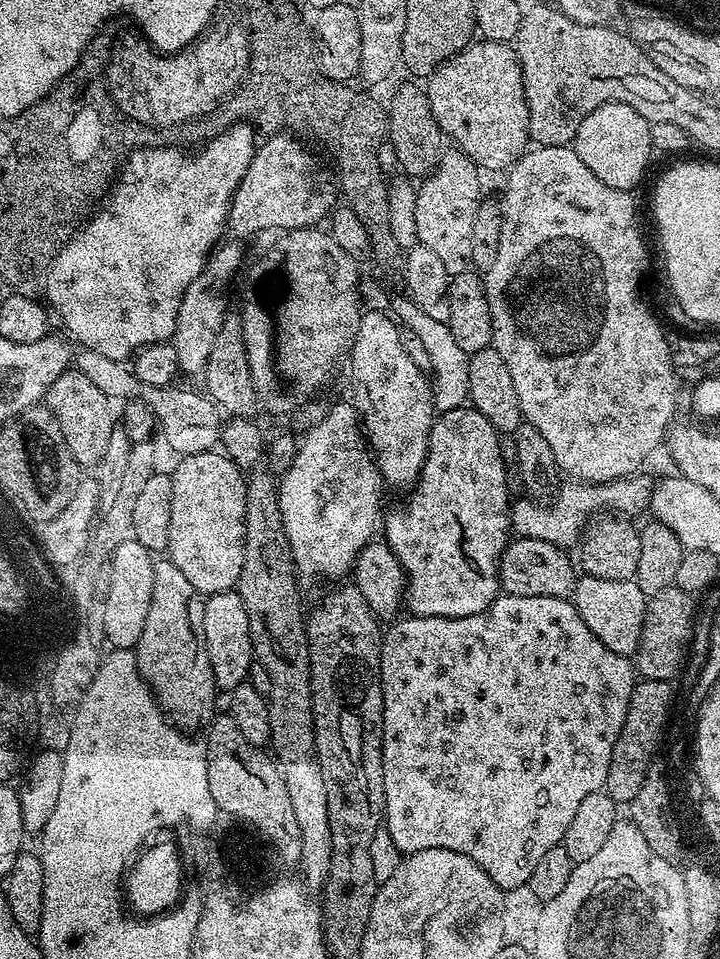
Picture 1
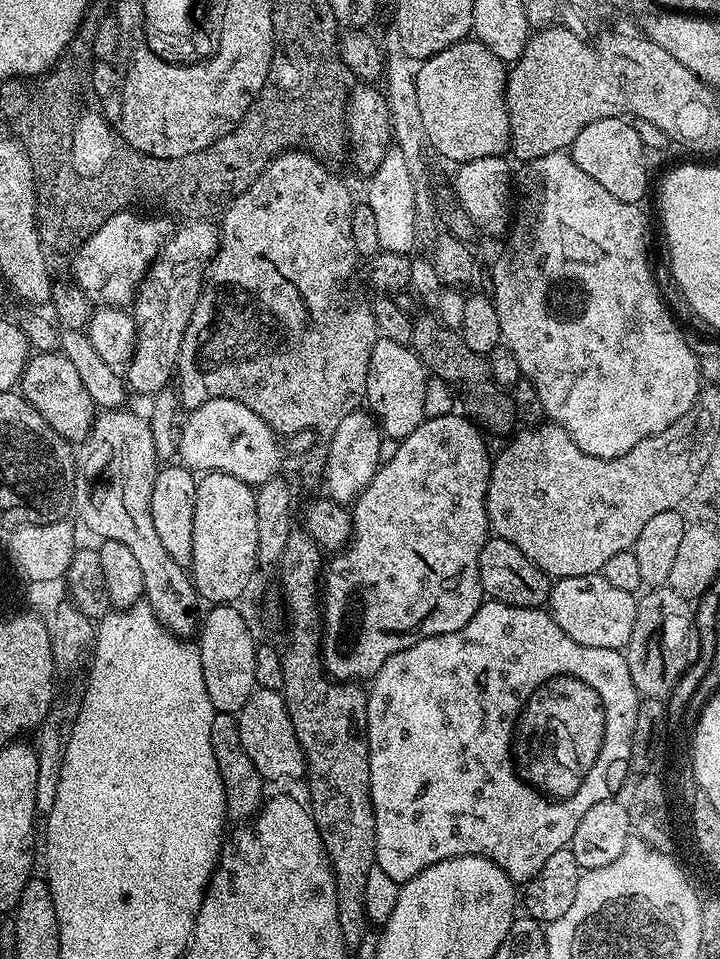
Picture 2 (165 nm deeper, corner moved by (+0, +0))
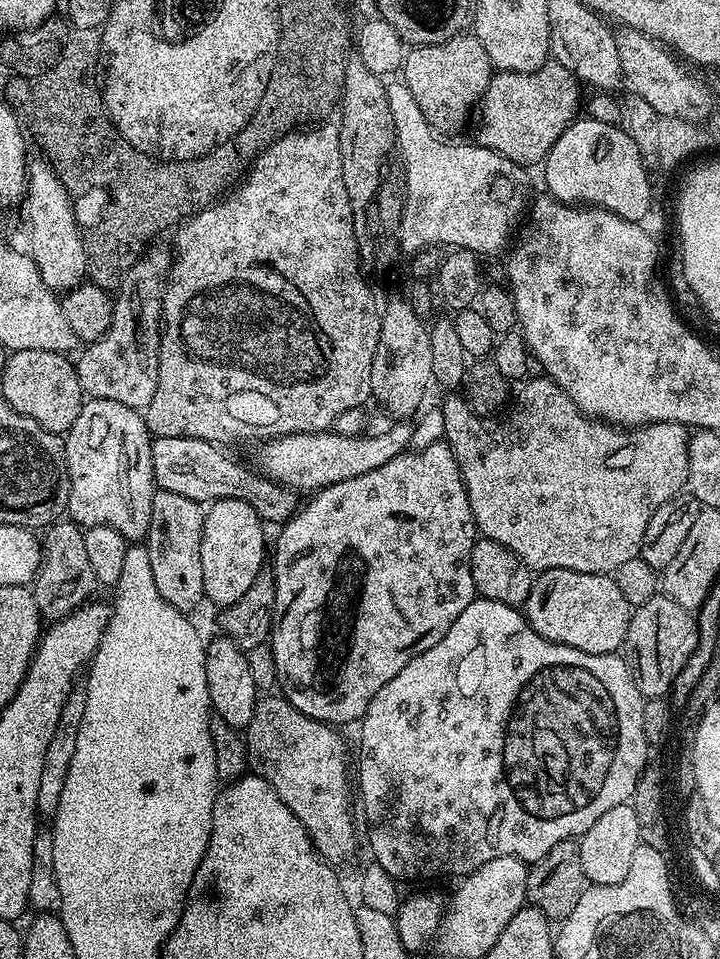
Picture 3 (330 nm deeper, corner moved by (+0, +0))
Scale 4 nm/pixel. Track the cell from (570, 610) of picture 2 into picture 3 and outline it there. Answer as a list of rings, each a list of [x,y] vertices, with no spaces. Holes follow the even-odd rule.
[[[578,570],[541,572],[533,579],[528,601],[522,605],[522,611],[528,617],[529,626],[542,634],[542,638],[555,644],[565,644],[574,650],[582,650],[586,654],[619,653],[628,633],[630,606],[626,598],[622,598],[622,590],[618,590],[611,575],[582,574]]]

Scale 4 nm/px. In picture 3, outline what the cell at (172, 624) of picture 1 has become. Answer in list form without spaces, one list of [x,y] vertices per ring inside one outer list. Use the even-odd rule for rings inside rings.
[[[89,399],[85,403],[84,408],[78,414],[78,418],[74,422],[74,426],[63,437],[64,453],[66,454],[66,466],[68,467],[68,510],[67,515],[71,517],[75,523],[89,528],[90,526],[114,526],[114,530],[118,530],[118,534],[125,536],[129,542],[140,542],[147,537],[148,527],[150,526],[150,514],[152,513],[152,494],[157,487],[155,476],[152,473],[151,464],[151,446],[153,437],[148,431],[148,427],[144,425],[144,417],[139,411],[130,406],[122,406],[122,402],[110,402],[109,400]]]

